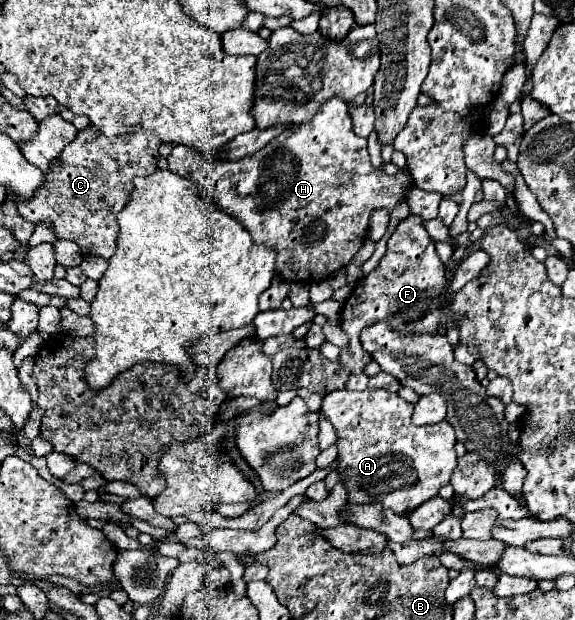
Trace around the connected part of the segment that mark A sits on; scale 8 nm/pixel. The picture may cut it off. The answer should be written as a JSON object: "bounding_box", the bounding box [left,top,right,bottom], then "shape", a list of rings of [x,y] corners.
{"bounding_box":[321,388,457,516],"shape":[[[367,388],[363,392],[351,392],[351,390],[335,390],[331,394],[327,394],[323,398],[323,406],[321,406],[321,414],[327,416],[327,420],[335,426],[337,430],[337,444],[339,444],[339,470],[341,470],[341,480],[347,482],[349,486],[349,502],[353,504],[369,504],[369,502],[381,502],[383,508],[391,508],[395,514],[405,516],[407,512],[415,510],[417,506],[421,506],[425,500],[437,496],[439,488],[449,484],[449,476],[453,472],[453,468],[457,466],[457,456],[455,456],[455,432],[453,426],[449,422],[439,422],[439,424],[427,424],[427,426],[415,426],[411,422],[411,414],[413,414],[413,404],[405,402],[399,394],[395,392],[387,392],[383,388]]]}

